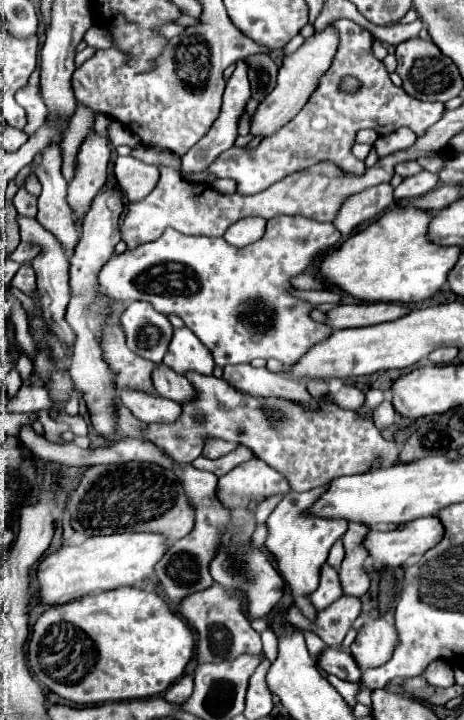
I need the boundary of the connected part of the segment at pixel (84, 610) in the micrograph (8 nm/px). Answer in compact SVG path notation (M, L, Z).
M132 586L84 596L60 606L50 606L34 624L28 640L28 662L34 676L54 694L76 704L102 704L152 698L168 690L194 656L196 638L182 616L158 594Z

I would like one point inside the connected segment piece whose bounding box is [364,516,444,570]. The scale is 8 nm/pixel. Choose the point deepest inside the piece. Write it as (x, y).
(393, 548)

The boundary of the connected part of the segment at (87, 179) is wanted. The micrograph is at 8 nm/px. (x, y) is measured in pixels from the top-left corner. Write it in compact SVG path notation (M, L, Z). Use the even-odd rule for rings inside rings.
M98 134L88 136L78 152L76 178L68 184L68 204L78 220L84 218L94 196L100 194L106 186L108 158L108 138Z

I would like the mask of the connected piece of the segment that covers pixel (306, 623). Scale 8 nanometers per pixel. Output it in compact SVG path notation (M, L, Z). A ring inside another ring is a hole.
M342 594L328 608L320 610L314 620L308 620L296 604L292 604L288 608L286 618L290 620L292 626L318 634L326 646L338 646L338 644L342 644L344 636L352 628L358 614L360 614L360 598Z

